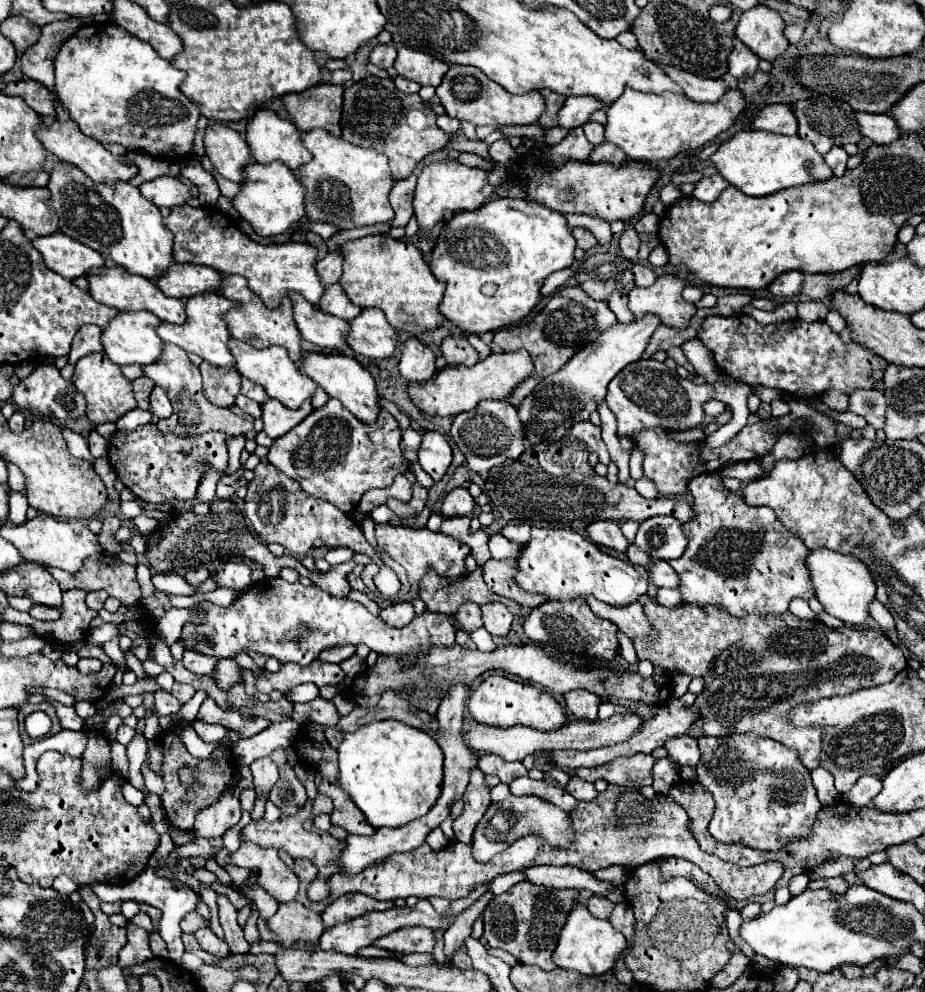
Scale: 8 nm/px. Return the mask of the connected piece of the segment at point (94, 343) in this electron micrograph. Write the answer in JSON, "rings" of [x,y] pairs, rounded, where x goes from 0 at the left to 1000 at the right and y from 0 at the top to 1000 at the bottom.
{"rings":[[[92,328],[83,334],[77,348],[77,356],[75,356],[75,366],[83,366],[88,360],[98,356],[111,356],[109,330],[105,328]]]}

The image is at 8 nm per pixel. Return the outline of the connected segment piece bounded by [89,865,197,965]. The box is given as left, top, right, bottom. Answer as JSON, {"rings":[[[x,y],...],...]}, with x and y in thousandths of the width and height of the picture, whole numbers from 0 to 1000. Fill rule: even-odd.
{"rings":[[[157,874],[157,878],[152,878],[152,882],[148,882],[148,886],[135,890],[135,892],[111,892],[111,890],[98,890],[96,892],[98,898],[109,906],[109,908],[135,908],[135,906],[144,906],[144,908],[150,908],[150,910],[159,910],[159,912],[165,912],[170,916],[176,918],[176,924],[174,924],[174,932],[172,932],[172,943],[176,945],[176,949],[181,951],[181,967],[196,973],[196,963],[198,963],[198,951],[196,951],[196,936],[194,936],[194,928],[198,926],[200,920],[209,918],[211,912],[213,912],[213,900],[206,896],[206,894],[189,894],[187,888],[181,888],[181,886],[174,886],[168,882],[168,876],[165,874]]]}

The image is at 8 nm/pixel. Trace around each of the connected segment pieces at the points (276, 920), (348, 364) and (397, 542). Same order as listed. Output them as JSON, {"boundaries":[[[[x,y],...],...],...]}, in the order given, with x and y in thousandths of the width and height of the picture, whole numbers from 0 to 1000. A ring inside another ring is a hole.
{"boundaries":[[[[323,908],[302,910],[299,920],[291,926],[291,936],[302,943],[304,953],[317,955],[319,949],[338,949],[343,951],[349,934],[347,922],[336,918]]],[[[334,356],[328,364],[325,376],[334,378],[356,400],[366,402],[386,422],[392,426],[408,426],[408,418],[414,412],[410,406],[408,386],[397,372],[392,372],[382,360],[373,358],[349,358],[349,356]]],[[[408,529],[405,531],[405,539],[408,539],[408,547],[414,550],[423,564],[429,566],[438,572],[442,582],[444,594],[440,601],[440,605],[451,603],[453,598],[453,584],[468,572],[477,582],[498,582],[505,578],[503,572],[503,561],[509,555],[503,547],[494,545],[492,541],[479,539],[479,537],[468,537],[464,533],[442,533],[442,531],[425,531],[425,529]]]]}

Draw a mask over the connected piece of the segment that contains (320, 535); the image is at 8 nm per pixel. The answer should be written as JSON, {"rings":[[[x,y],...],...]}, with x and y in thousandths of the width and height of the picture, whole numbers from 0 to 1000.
{"rings":[[[280,467],[276,471],[276,481],[269,487],[269,495],[265,501],[265,517],[274,527],[276,537],[282,541],[286,549],[302,547],[317,559],[334,559],[341,551],[343,543],[349,545],[351,551],[377,551],[384,557],[395,557],[402,561],[411,574],[404,583],[408,595],[418,603],[427,603],[434,593],[434,588],[426,576],[417,571],[406,558],[405,553],[395,545],[390,531],[362,509],[341,503],[325,495],[325,489],[319,483],[312,483],[306,475],[302,475],[293,467]]]}

